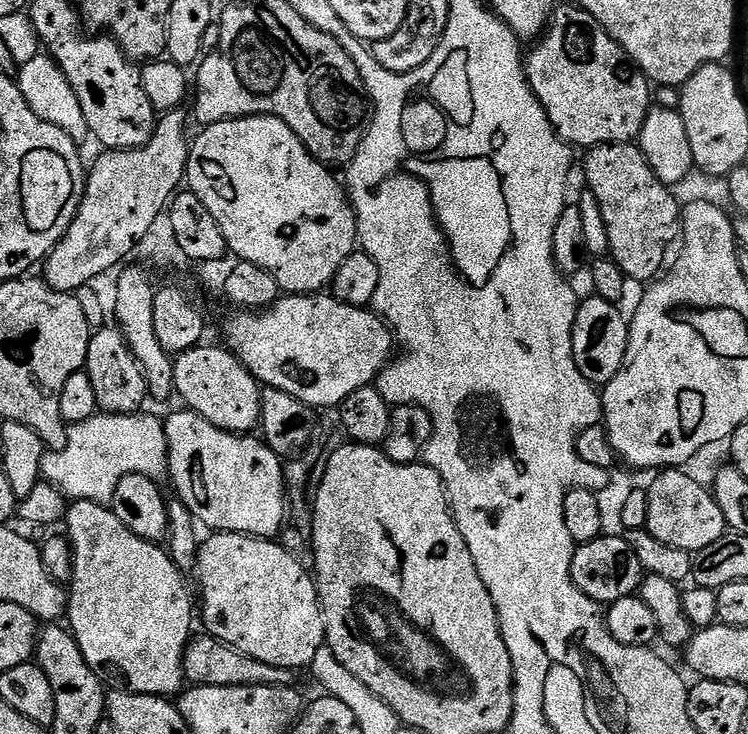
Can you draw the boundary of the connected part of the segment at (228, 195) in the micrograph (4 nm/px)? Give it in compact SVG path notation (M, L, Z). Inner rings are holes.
M238 116L230 118L226 122L218 122L217 124L207 125L203 129L204 132L200 137L191 141L188 149L188 170L186 173L187 187L202 202L202 206L206 206L206 210L210 210L210 214L214 214L214 222L218 222L218 226L222 230L222 234L228 243L228 251L235 257L237 261L245 264L253 264L262 270L266 270L266 274L270 274L284 294L320 294L331 285L334 274L338 274L338 268L342 266L342 262L346 262L346 258L354 251L358 244L356 234L356 213L353 212L351 203L346 195L345 189L331 176L329 169L320 161L316 160L306 150L306 146L298 138L298 134L294 134L294 130L290 130L290 126L286 126L286 122L282 122L277 116Z

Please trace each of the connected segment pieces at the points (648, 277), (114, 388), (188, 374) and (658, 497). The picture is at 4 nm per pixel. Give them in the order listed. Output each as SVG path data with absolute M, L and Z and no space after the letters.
M635 143L627 144L599 144L591 149L584 160L584 176L588 179L587 191L594 194L598 202L598 210L602 210L602 222L606 226L608 235L607 251L610 258L629 281L644 280L652 282L661 275L660 267L664 264L664 255L672 243L677 243L682 232L682 207L677 202L669 185L664 184L650 170L646 158Z
M103 326L93 331L92 341L88 344L86 371L94 385L94 394L98 398L98 409L101 413L127 418L139 413L143 409L140 407L143 406L144 400L149 399L144 371L128 348L126 338L120 333L119 327Z
M227 347L191 348L175 357L175 391L191 411L224 432L252 434L260 427L261 385L244 368L244 363Z
M664 470L657 476L660 477L646 488L650 502L646 531L658 538L658 542L666 542L666 546L695 554L706 550L706 546L714 546L718 538L726 535L724 515L709 489L707 492L694 477L687 476L684 470Z

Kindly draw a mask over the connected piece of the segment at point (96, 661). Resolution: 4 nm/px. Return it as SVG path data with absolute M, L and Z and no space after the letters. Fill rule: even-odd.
M89 500L69 503L67 524L66 537L72 547L72 578L66 624L82 650L82 658L86 658L90 670L109 685L120 685L143 696L179 697L186 687L184 652L194 635L194 596L184 585L185 573L160 544L151 544L131 532L122 518L112 513L111 507Z

